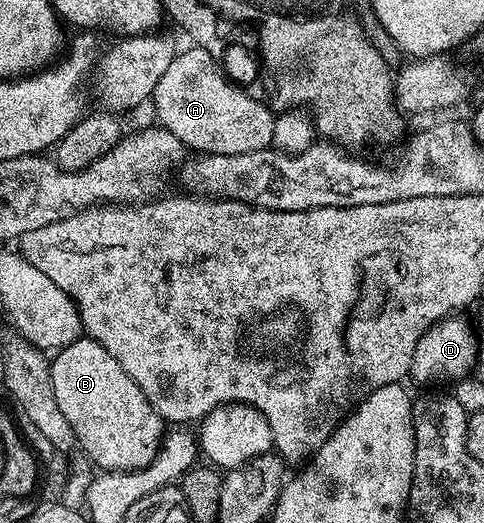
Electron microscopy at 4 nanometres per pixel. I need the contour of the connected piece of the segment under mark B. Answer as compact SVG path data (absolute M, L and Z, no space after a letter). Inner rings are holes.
M81 336L58 350L50 358L50 375L60 412L72 424L81 453L87 454L99 471L139 470L155 458L162 446L164 420L140 392L136 380L99 342Z

